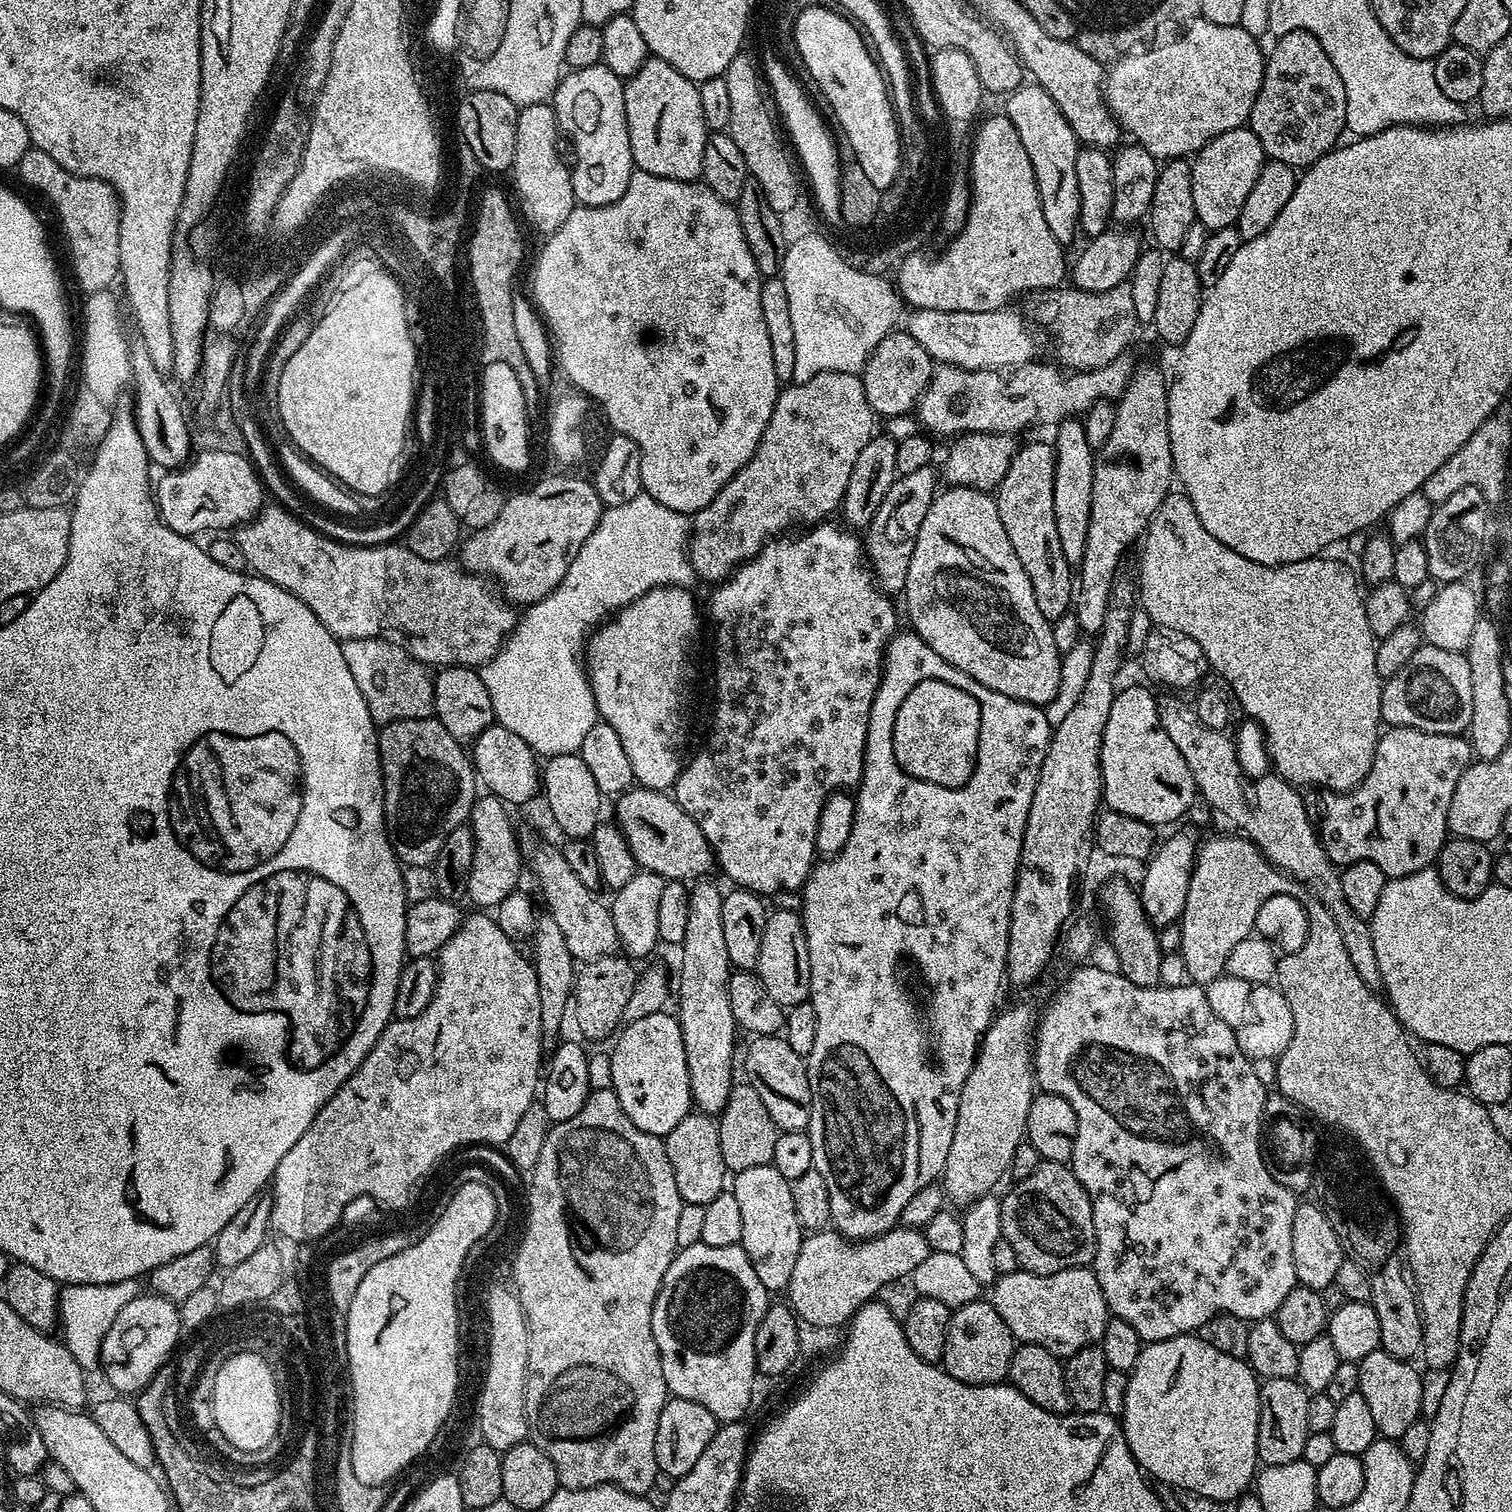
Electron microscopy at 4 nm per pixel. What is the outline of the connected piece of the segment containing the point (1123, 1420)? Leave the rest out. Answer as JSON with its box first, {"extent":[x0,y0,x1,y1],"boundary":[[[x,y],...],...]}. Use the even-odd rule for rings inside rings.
{"extent":[1118,1334,1261,1502],"boundary":[[[1196,1334],[1175,1336],[1174,1338],[1145,1343],[1141,1347],[1140,1357],[1135,1368],[1127,1373],[1126,1380],[1128,1380],[1128,1385],[1124,1388],[1124,1409],[1118,1412],[1118,1419],[1124,1429],[1126,1442],[1130,1446],[1130,1454],[1153,1481],[1168,1484],[1172,1488],[1181,1488],[1194,1494],[1202,1494],[1206,1498],[1221,1502],[1235,1502],[1251,1489],[1248,1487],[1251,1486],[1252,1479],[1256,1476],[1256,1468],[1258,1469],[1258,1418],[1260,1417],[1261,1381],[1252,1371],[1252,1366],[1247,1359],[1222,1354],[1222,1350],[1214,1350],[1214,1346],[1202,1342],[1199,1335]]]}

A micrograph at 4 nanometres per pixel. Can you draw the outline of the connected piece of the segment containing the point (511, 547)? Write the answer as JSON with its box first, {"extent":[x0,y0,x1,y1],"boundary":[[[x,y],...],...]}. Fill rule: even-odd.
{"extent":[458,475,605,606],"boundary":[[[545,475],[543,479],[517,496],[509,495],[498,518],[494,518],[490,526],[475,529],[471,534],[465,535],[458,548],[459,563],[466,571],[485,578],[497,576],[500,579],[499,591],[513,606],[537,604],[554,590],[554,586],[558,586],[558,582],[562,582],[562,578],[566,578],[566,570],[572,557],[578,554],[578,550],[582,550],[582,542],[590,538],[605,510],[605,505],[600,503],[600,495],[596,492],[596,485],[591,479],[550,475]]]}

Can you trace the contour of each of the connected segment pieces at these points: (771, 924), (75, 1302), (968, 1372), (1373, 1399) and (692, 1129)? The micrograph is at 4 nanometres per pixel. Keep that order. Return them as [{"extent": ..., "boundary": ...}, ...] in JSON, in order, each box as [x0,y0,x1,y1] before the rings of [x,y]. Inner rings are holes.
[{"extent":[755,908,811,1010],"boundary":[[[780,908],[777,912],[768,912],[755,971],[762,978],[762,986],[766,986],[770,998],[774,998],[774,1002],[778,1002],[785,1010],[798,1006],[811,997],[810,950],[806,946],[804,922],[799,911],[791,912],[788,908]]]},{"extent":[58,1279,142,1370],"boundary":[[[134,1279],[114,1282],[113,1284],[65,1284],[61,1287],[58,1328],[59,1331],[64,1331],[64,1336],[62,1335],[64,1347],[72,1351],[80,1368],[91,1370],[91,1368],[99,1369],[101,1367],[102,1338],[106,1338],[110,1326],[114,1326],[114,1318],[118,1318],[118,1314],[126,1307],[126,1302],[134,1302],[134,1298],[141,1295],[142,1288],[140,1288],[140,1284],[139,1279]]]},{"extent":[942,1298,1017,1384],"boundary":[[[979,1298],[953,1311],[948,1323],[942,1367],[958,1378],[958,1382],[998,1384],[1008,1380],[1010,1362],[1017,1347],[1017,1339],[1012,1336],[995,1306],[987,1299]]]},{"extent":[1358,1350,1424,1441],"boundary":[[[1377,1350],[1366,1354],[1366,1358],[1362,1358],[1359,1362],[1358,1370],[1358,1391],[1362,1394],[1362,1398],[1366,1398],[1366,1402],[1370,1406],[1371,1412],[1374,1414],[1374,1426],[1377,1433],[1381,1437],[1399,1441],[1402,1434],[1406,1434],[1406,1430],[1414,1421],[1421,1419],[1422,1412],[1420,1407],[1424,1404],[1424,1380],[1420,1377],[1420,1372],[1415,1367],[1415,1363],[1407,1360],[1399,1360],[1394,1358],[1390,1353]]]},{"extent":[663,1110,726,1204],"boundary":[[[699,1110],[688,1113],[670,1134],[663,1137],[666,1158],[674,1170],[674,1182],[678,1182],[678,1194],[685,1204],[709,1204],[726,1188],[726,1169],[722,1162],[720,1126],[713,1117]]]}]

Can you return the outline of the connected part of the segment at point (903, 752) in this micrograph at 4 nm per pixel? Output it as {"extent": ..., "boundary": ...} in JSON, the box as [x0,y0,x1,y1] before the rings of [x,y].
{"extent":[894,682,984,792],"boundary":[[[918,682],[906,694],[902,706],[898,706],[898,718],[894,718],[894,758],[898,758],[898,766],[906,774],[938,786],[940,792],[962,790],[970,778],[976,777],[976,772],[980,772],[980,744],[984,744],[984,700],[972,688],[960,688],[955,682]]]}

